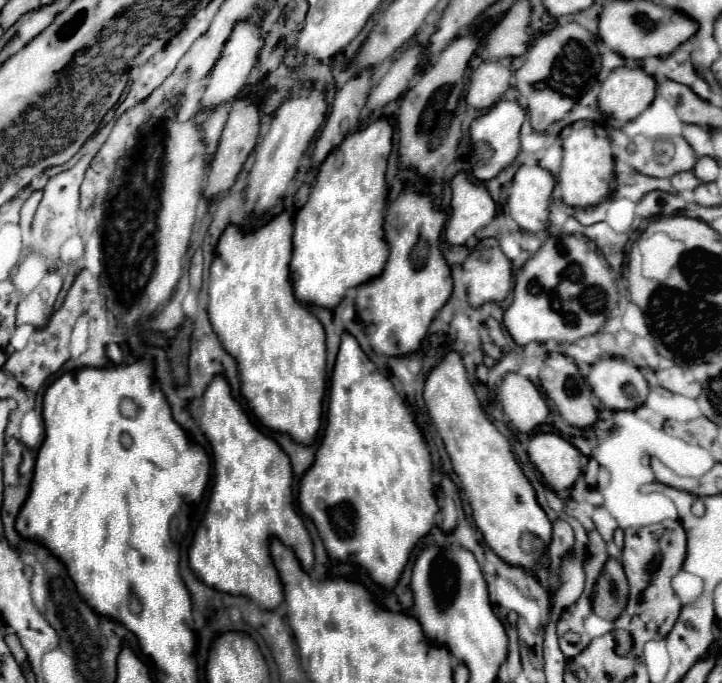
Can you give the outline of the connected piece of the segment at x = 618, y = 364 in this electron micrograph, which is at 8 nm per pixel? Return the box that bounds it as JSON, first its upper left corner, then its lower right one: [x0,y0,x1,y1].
[587,359,647,409]

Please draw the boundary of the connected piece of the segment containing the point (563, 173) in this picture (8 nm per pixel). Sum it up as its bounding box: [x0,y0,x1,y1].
[559,125,613,207]

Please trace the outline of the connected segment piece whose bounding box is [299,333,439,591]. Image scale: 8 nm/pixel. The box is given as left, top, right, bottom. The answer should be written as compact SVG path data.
M345 333L331 377L327 427L315 463L301 479L299 507L315 523L331 561L357 563L383 589L393 589L409 561L409 553L423 539L439 511L431 485L431 455L415 425L409 407L393 389L391 381L361 351L359 343Z

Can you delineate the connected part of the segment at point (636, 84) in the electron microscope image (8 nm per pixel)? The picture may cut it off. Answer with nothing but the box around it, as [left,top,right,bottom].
[599,67,655,121]

